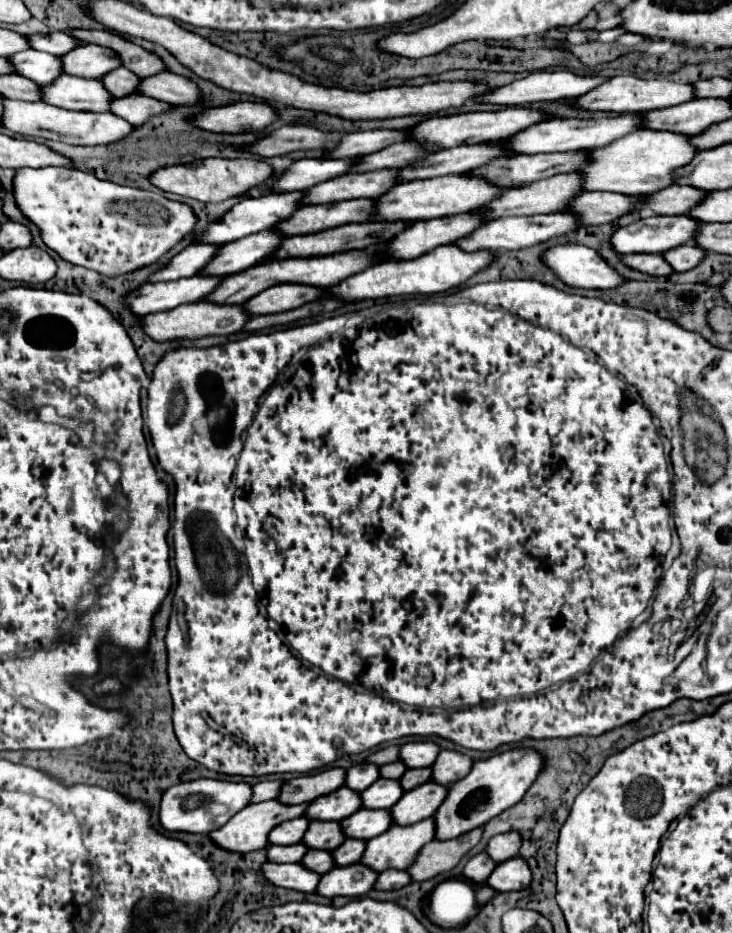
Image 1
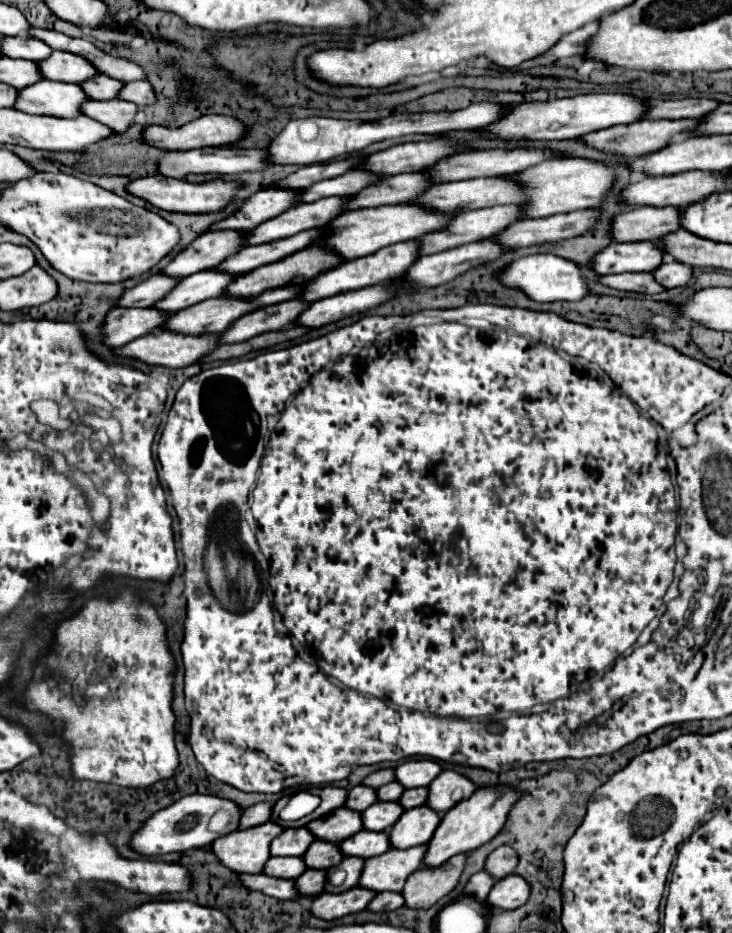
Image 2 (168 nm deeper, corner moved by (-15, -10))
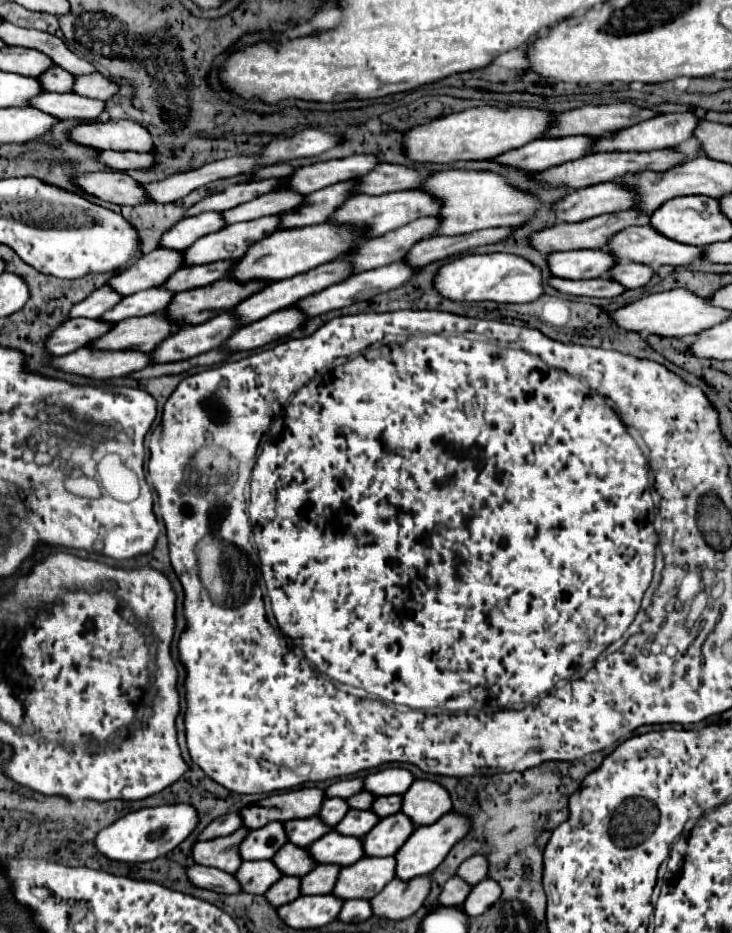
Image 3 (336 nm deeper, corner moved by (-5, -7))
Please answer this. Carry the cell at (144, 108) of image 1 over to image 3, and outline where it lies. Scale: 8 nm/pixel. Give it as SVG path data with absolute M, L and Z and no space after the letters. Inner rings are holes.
M42 92L30 106L42 110L44 114L54 114L56 118L76 118L76 120L96 120L104 110L102 100L90 100L78 94L54 94Z

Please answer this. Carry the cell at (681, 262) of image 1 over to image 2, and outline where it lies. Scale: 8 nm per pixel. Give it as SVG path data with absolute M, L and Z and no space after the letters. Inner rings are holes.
M668 259L654 271L654 277L660 285L666 289L670 287L684 287L692 279L692 267L690 265L680 265L676 259L668 263Z

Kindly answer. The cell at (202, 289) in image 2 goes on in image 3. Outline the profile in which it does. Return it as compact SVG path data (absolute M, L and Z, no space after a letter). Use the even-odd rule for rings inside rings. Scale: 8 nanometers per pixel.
M164 288L142 290L142 292L136 292L132 296L122 298L122 302L118 302L118 306L114 306L114 310L108 310L100 320L118 324L126 318L140 318L146 314L162 312L170 304L172 298L174 298L174 294L164 290Z

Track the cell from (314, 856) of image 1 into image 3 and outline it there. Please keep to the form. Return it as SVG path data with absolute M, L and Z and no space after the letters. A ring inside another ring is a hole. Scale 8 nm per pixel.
M282 876L264 896L274 908L278 908L282 904L288 904L288 902L292 902L300 896L300 878Z

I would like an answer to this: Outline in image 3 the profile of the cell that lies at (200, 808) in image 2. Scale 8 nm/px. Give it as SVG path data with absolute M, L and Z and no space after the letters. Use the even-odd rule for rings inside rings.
M174 804L174 806L156 806L156 808L142 808L138 812L130 812L116 820L112 826L98 832L94 840L96 850L106 856L108 860L118 862L150 862L158 856L166 856L174 850L198 824L198 814L188 804Z

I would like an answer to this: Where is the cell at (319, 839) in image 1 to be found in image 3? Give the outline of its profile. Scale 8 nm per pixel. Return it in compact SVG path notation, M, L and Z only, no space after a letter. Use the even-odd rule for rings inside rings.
M290 842L286 846L282 846L278 850L278 854L274 854L272 860L278 866L278 870L282 870L284 876L298 876L298 878L302 878L316 866L316 862L310 858L306 848L292 846Z

